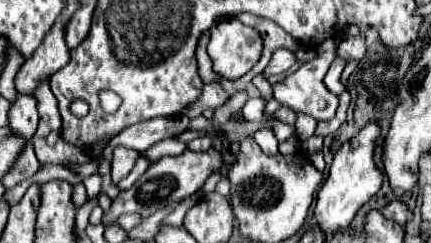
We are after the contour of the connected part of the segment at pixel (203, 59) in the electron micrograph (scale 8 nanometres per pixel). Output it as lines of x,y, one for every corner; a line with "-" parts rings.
205,31
203,37
199,37
197,51
195,51
197,65
199,65
199,75
201,75
201,79
203,79
205,83
217,79
217,75
215,75
213,69
211,69
211,59
209,59
209,55
207,55
207,43
209,43
209,31

